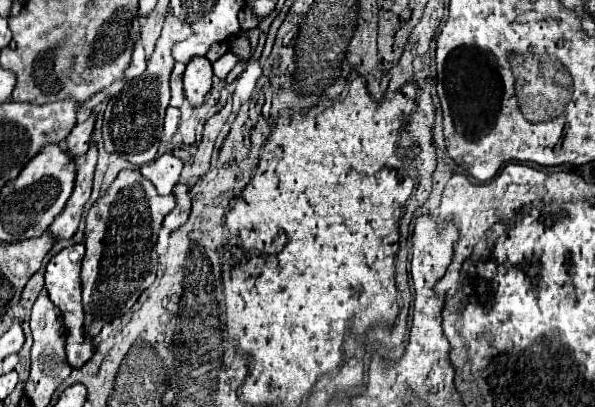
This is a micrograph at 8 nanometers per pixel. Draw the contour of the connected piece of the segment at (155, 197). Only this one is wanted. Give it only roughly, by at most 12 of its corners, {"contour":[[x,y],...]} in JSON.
{"contour":[[122,170],[86,216],[86,332],[156,278],[176,194]]}

